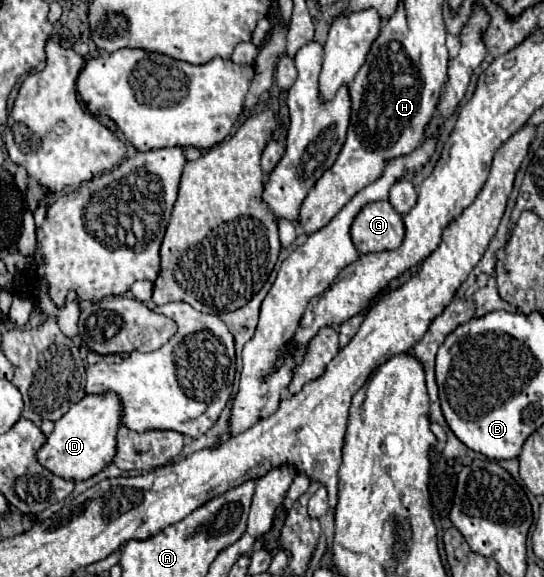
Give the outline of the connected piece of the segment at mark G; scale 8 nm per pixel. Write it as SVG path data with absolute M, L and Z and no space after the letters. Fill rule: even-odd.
M388 201L370 203L352 223L352 241L360 253L396 249L404 241L404 221Z

